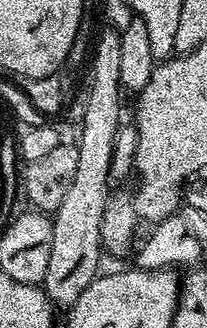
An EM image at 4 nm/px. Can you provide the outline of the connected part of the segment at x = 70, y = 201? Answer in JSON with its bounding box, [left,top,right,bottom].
[42,29,120,309]

